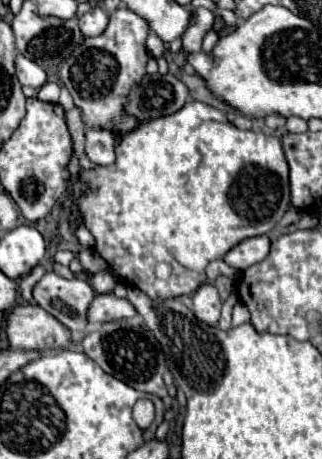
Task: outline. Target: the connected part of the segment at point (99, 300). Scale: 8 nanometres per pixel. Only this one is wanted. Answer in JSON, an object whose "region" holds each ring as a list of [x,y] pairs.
{"region":[[[104,293],[96,295],[90,311],[88,311],[88,321],[90,323],[106,323],[114,319],[132,319],[136,315],[136,309],[128,299],[120,299],[114,293]]]}

